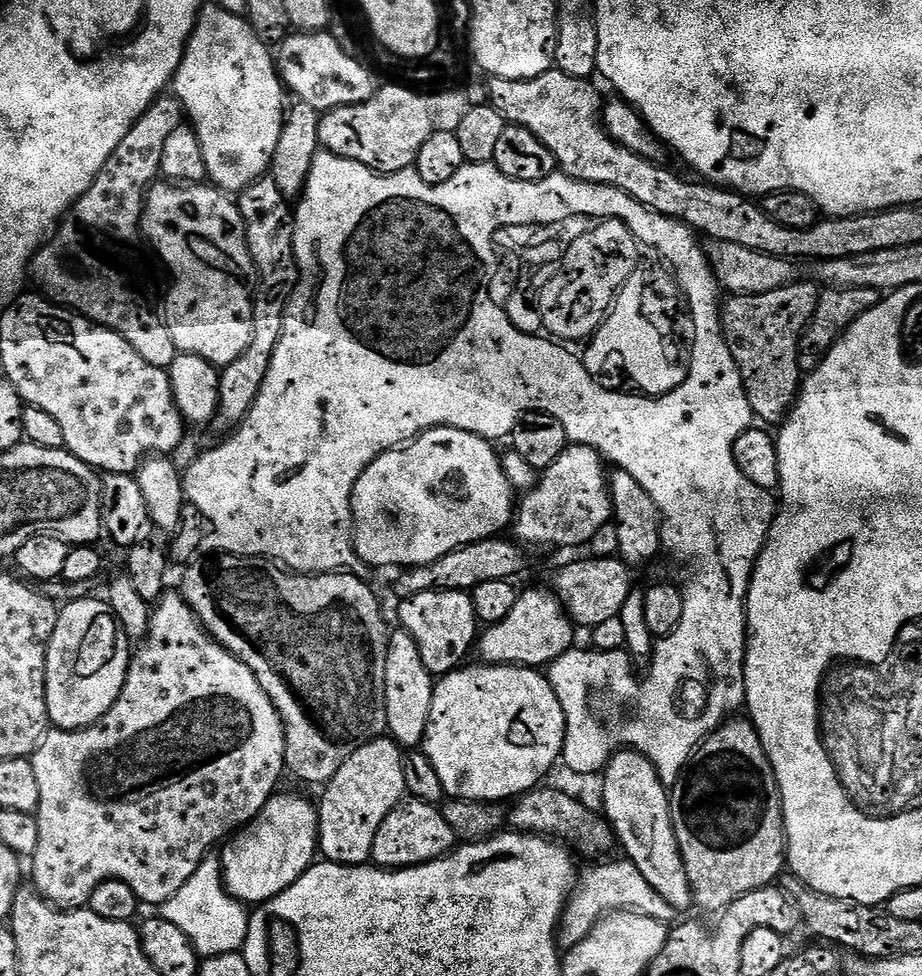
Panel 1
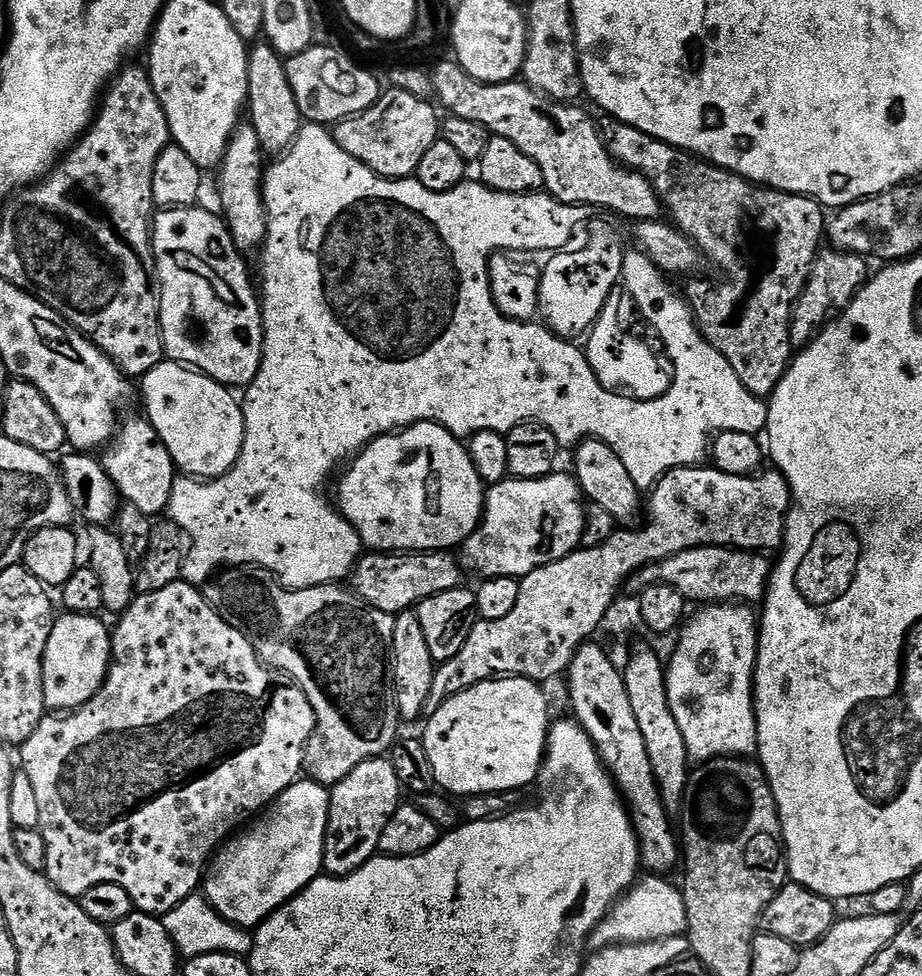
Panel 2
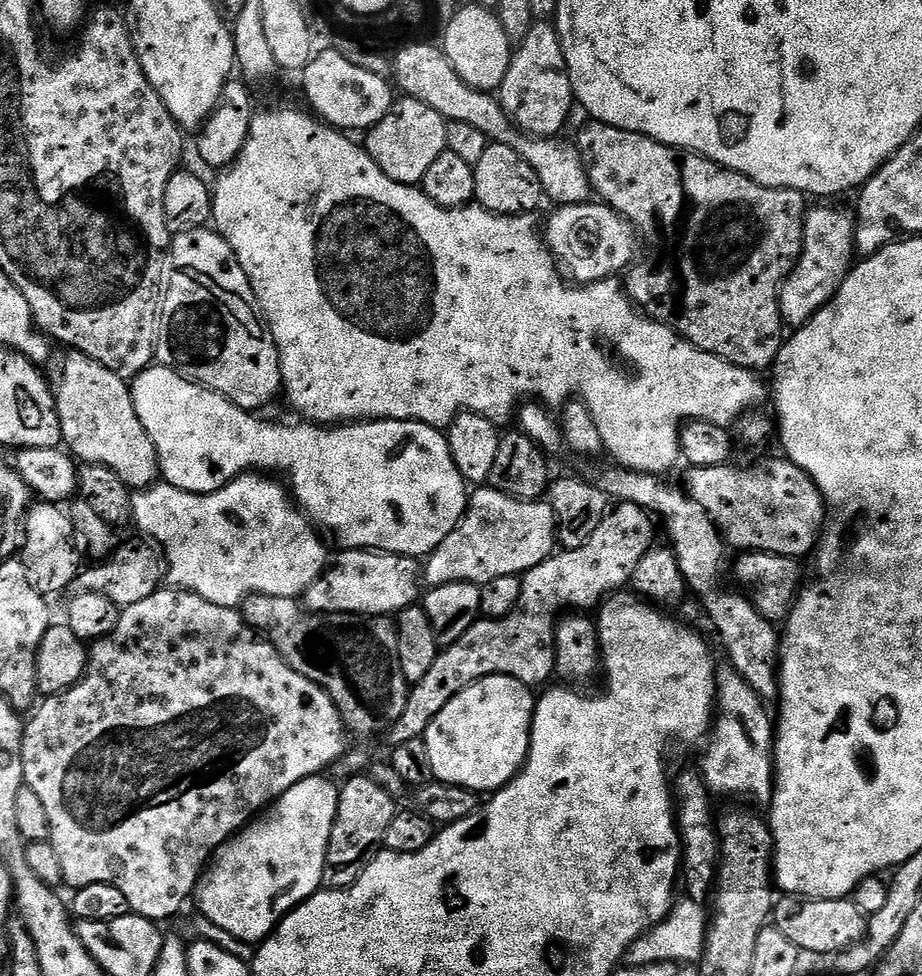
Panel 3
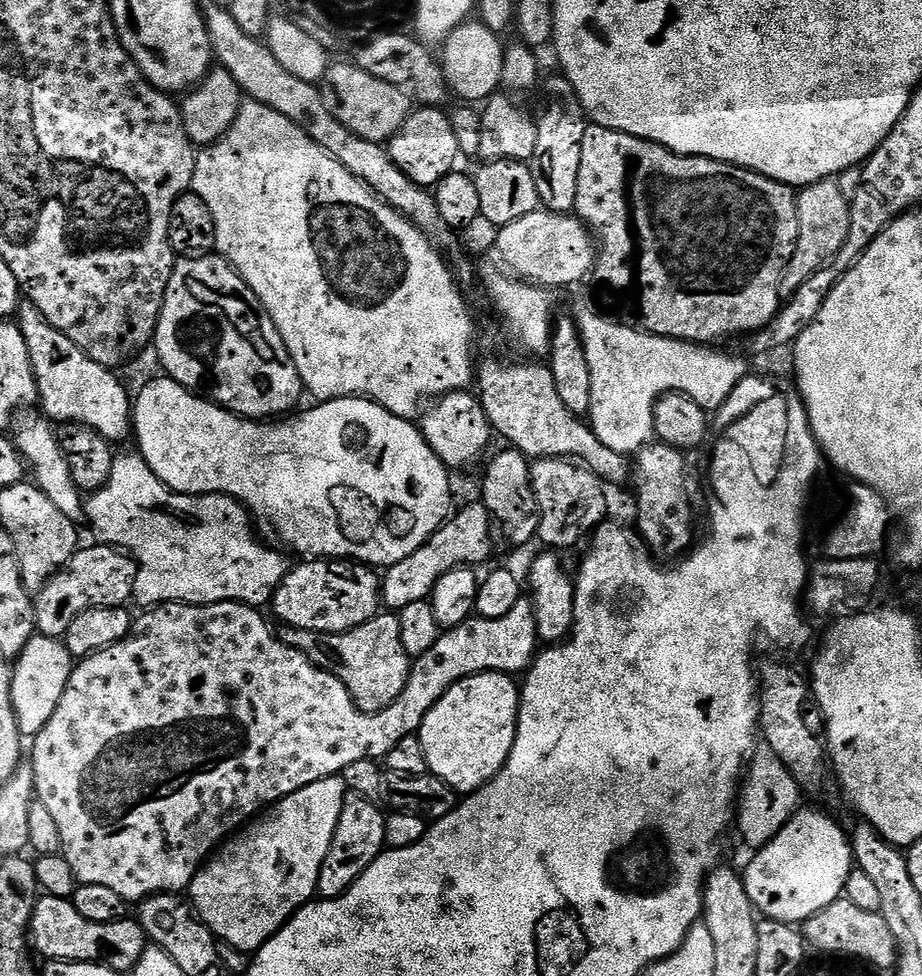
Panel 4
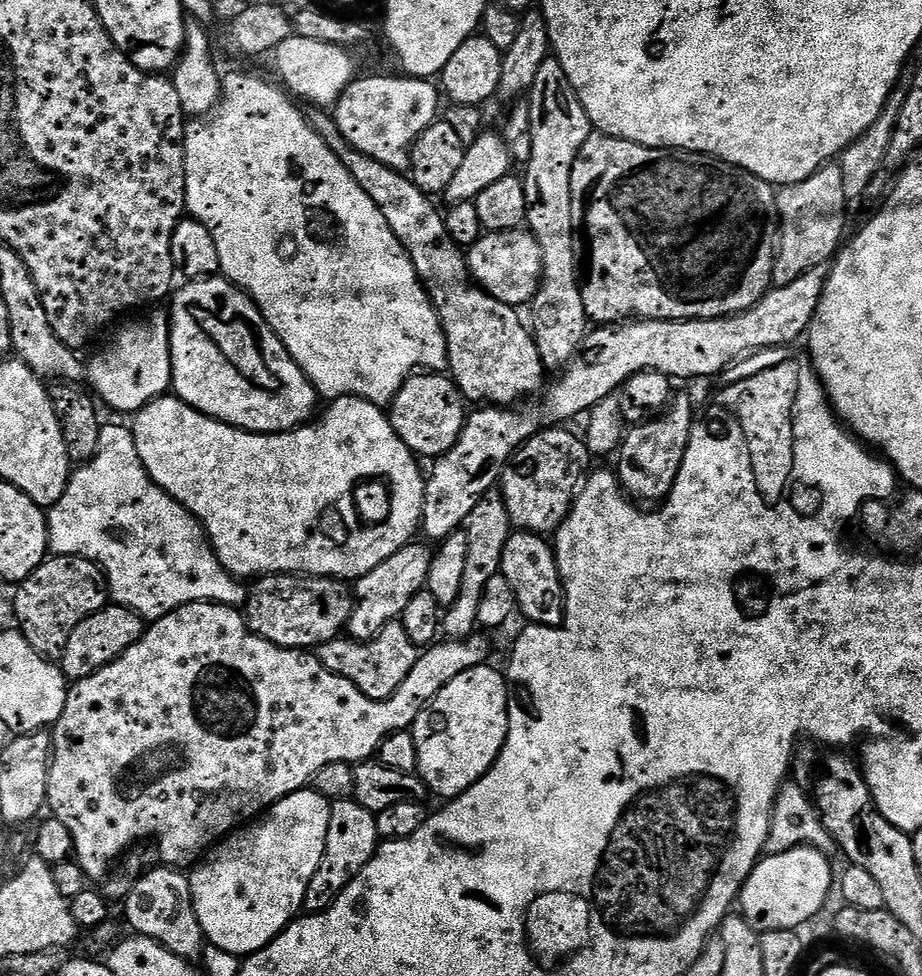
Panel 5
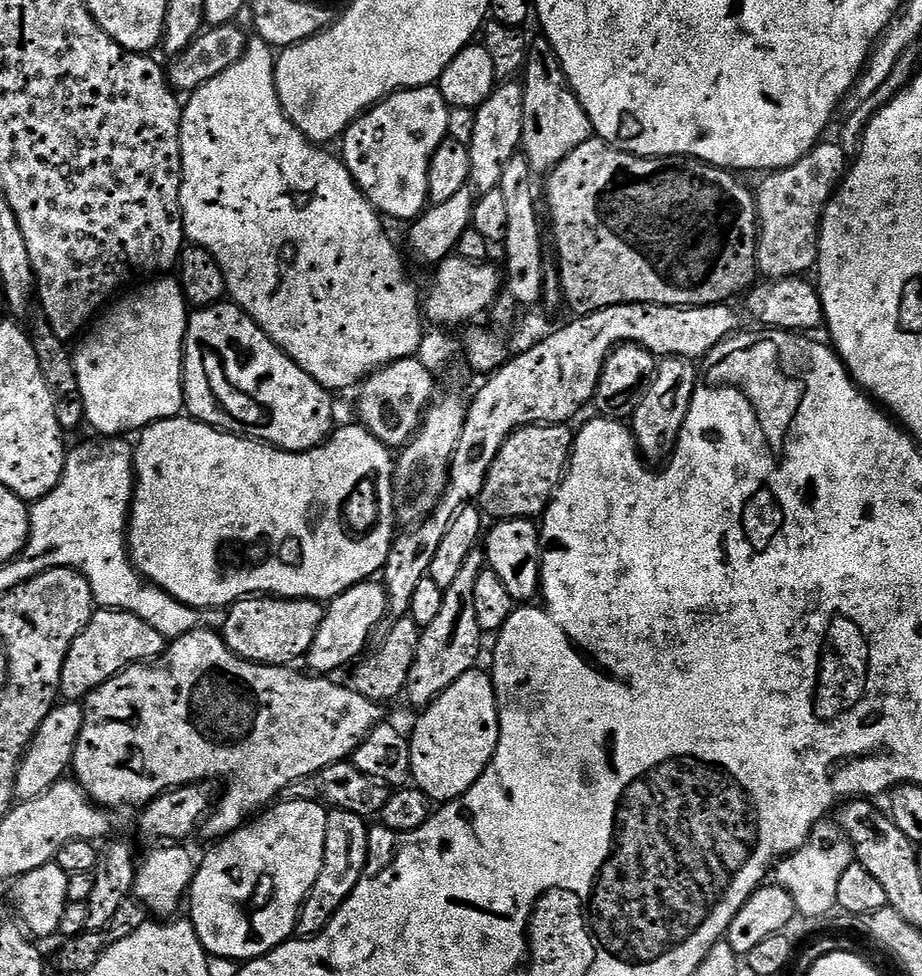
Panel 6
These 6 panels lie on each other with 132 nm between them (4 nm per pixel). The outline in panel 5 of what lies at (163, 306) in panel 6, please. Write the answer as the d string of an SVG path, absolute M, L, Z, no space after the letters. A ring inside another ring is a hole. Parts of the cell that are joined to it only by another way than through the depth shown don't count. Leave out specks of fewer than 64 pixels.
M156 312L145 324L132 324L112 340L105 352L100 352L86 368L86 376L93 393L105 400L116 412L135 414L152 400L158 400L169 391L172 383L172 347L170 346L170 320Z

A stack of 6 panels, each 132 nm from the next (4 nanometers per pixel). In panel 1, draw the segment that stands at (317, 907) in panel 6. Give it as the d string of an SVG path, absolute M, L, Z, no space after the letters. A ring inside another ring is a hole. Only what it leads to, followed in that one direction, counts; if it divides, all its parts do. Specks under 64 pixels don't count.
M377 738L366 742L342 762L342 770L323 785L318 799L320 835L318 852L327 863L364 866L371 861L374 834L386 822L386 814L405 799L408 787L402 770L404 752L391 738Z

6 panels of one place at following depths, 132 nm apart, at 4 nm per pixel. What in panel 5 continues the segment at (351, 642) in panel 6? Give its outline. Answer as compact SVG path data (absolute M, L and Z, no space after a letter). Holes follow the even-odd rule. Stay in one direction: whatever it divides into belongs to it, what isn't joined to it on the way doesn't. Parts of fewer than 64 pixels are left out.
M427 543L424 544L408 544L402 550L398 550L398 554L386 558L382 566L370 570L370 574L355 581L354 607L346 629L351 639L373 640L387 624L399 621L400 615L404 613L414 594L425 591L434 552L431 547L427 548Z

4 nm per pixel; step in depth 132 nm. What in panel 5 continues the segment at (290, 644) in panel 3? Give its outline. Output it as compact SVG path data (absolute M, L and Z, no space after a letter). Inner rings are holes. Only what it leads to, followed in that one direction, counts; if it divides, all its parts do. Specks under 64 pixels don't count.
M393 622L387 624L373 640L337 638L321 644L318 655L326 670L354 682L354 686L358 686L358 690L362 690L362 694L366 694L371 700L391 700L398 686L406 682L406 674L414 670L418 649L410 642L403 626L399 622Z

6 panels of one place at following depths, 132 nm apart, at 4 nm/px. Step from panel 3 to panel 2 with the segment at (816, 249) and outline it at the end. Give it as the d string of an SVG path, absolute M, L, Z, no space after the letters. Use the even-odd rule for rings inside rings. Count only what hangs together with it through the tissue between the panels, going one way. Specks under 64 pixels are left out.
M827 251L817 255L810 278L792 308L792 346L796 350L812 343L821 328L843 312L870 279L869 261L865 257L856 256L853 252Z

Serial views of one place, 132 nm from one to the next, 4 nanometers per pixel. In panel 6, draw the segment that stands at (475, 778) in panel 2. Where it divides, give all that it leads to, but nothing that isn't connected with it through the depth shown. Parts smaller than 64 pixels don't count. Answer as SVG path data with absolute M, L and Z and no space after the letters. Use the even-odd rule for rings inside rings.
M473 670L462 674L458 682L451 684L437 700L432 701L417 715L420 717L416 720L416 729L410 732L411 783L421 788L433 802L459 800L461 796L465 796L470 786L474 786L474 782L482 778L486 766L494 758L494 750L500 737L496 691L492 685L491 675L487 671L480 671Z

